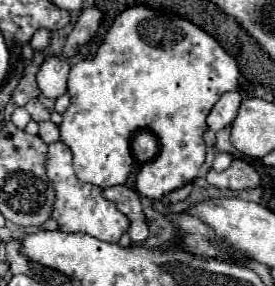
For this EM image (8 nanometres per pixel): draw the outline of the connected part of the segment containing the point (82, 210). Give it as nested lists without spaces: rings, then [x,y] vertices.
[[[63,142],[49,144],[47,176],[49,176],[51,184],[55,186],[55,194],[57,194],[53,218],[59,222],[59,230],[63,230],[63,232],[85,232],[97,240],[111,242],[111,244],[119,242],[121,234],[127,232],[127,228],[129,228],[125,214],[121,214],[113,202],[109,202],[101,196],[99,186],[83,184],[77,180],[73,166],[71,166],[71,150],[67,150],[67,146],[63,146]]]

